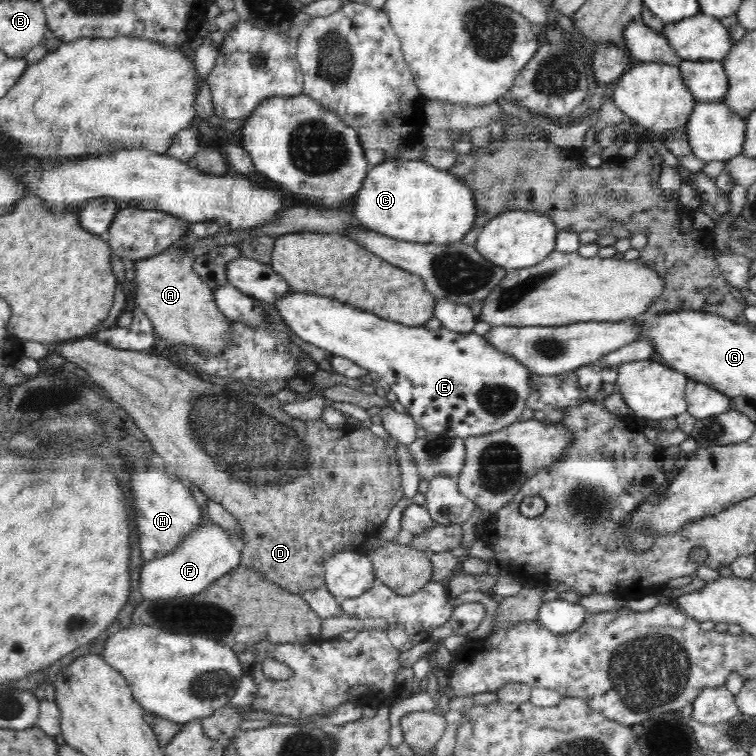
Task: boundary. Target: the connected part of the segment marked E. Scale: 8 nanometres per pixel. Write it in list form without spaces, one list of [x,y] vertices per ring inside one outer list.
[[[292,292],[278,301],[275,309],[285,326],[304,342],[323,348],[332,355],[349,358],[358,366],[376,372],[381,383],[388,383],[400,404],[408,408],[416,426],[432,434],[448,432],[452,438],[466,438],[498,432],[513,425],[528,408],[529,394],[532,393],[532,372],[513,355],[498,350],[478,333],[460,333],[444,326],[440,330],[428,330],[423,325],[406,326],[312,293]]]

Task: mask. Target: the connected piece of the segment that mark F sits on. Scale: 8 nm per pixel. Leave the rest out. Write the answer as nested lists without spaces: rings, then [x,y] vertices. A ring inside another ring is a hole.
[[[205,522],[186,537],[172,553],[160,558],[145,561],[140,572],[139,589],[148,600],[168,600],[180,596],[194,596],[208,588],[216,579],[228,574],[241,564],[242,550],[245,546],[243,536],[229,534],[229,531],[218,524]]]

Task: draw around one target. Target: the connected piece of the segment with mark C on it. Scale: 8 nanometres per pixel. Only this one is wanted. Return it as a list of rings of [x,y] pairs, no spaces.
[[[398,158],[368,169],[352,213],[365,228],[387,237],[448,245],[462,240],[474,228],[477,203],[473,190],[449,171],[433,167],[424,160]]]

